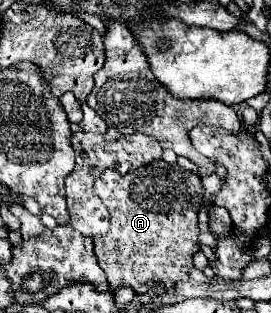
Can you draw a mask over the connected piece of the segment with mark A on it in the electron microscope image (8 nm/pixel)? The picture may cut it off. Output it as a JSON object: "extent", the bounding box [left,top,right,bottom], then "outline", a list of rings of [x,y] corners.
{"extent":[94,159,204,293],"outline":[[[160,159],[126,175],[104,171],[98,175],[94,191],[112,217],[106,237],[94,239],[98,263],[112,289],[132,287],[136,293],[148,293],[156,281],[186,281],[190,277],[192,257],[200,249],[198,211],[204,195],[200,175]]]}

